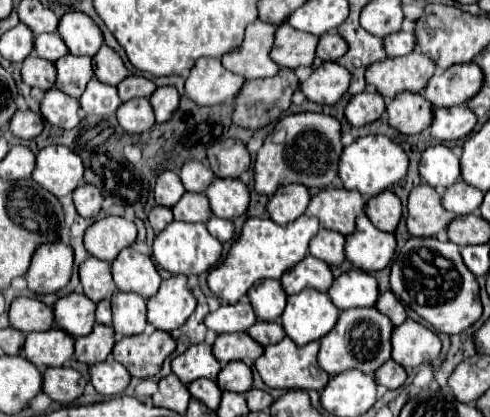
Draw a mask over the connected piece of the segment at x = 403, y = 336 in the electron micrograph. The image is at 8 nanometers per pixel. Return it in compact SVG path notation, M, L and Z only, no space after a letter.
M407 318L401 326L393 330L393 360L399 362L403 368L415 368L421 364L431 364L435 358L441 356L441 340L439 336Z

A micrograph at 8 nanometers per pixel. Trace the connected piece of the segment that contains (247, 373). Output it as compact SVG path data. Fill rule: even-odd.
M229 362L223 366L223 370L217 376L217 384L221 390L227 392L249 392L253 388L253 372L243 362Z

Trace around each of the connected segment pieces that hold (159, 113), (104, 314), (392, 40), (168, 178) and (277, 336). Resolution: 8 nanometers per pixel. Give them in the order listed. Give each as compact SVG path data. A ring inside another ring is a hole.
M163 86L157 88L155 94L151 96L151 106L155 110L155 120L157 124L163 124L167 120L171 120L171 116L177 112L179 108L179 94L175 86Z
M101 300L97 304L97 322L105 324L105 326L111 324L111 304L109 304L109 300Z
M397 32L385 38L385 50L387 56L407 56L415 48L415 34L413 32Z
M167 170L157 178L157 186L155 186L157 204L173 208L183 194L185 194L185 186L181 184L181 178L175 172Z
M257 322L247 332L261 346L275 344L275 342L281 342L285 338L285 330L283 330L283 326L279 322Z

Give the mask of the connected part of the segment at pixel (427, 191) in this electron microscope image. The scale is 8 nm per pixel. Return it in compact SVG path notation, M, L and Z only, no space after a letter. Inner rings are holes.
M419 184L411 190L407 202L407 228L413 236L437 236L453 218L455 214L443 210L443 198L435 188Z

